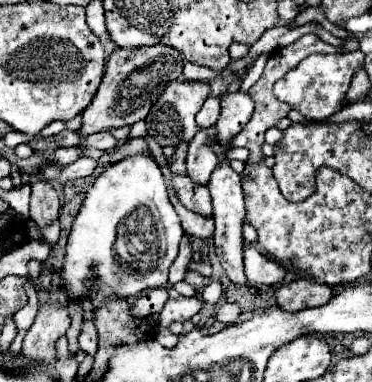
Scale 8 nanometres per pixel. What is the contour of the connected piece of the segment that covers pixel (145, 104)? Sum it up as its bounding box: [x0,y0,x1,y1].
[77,44,183,140]

